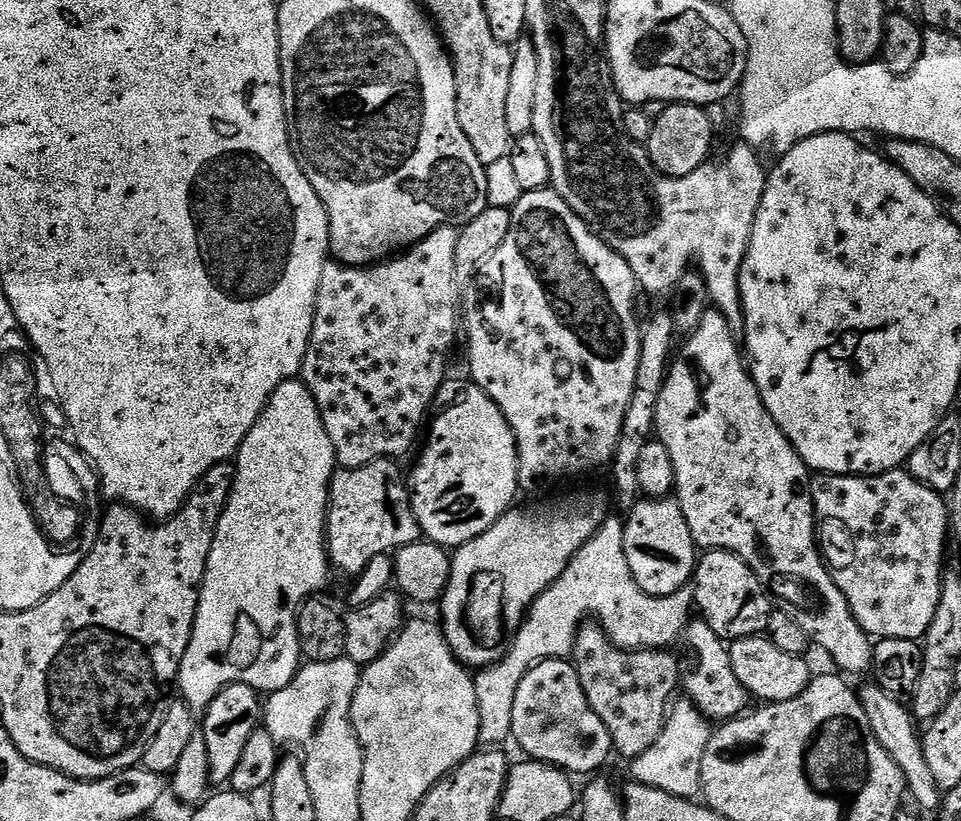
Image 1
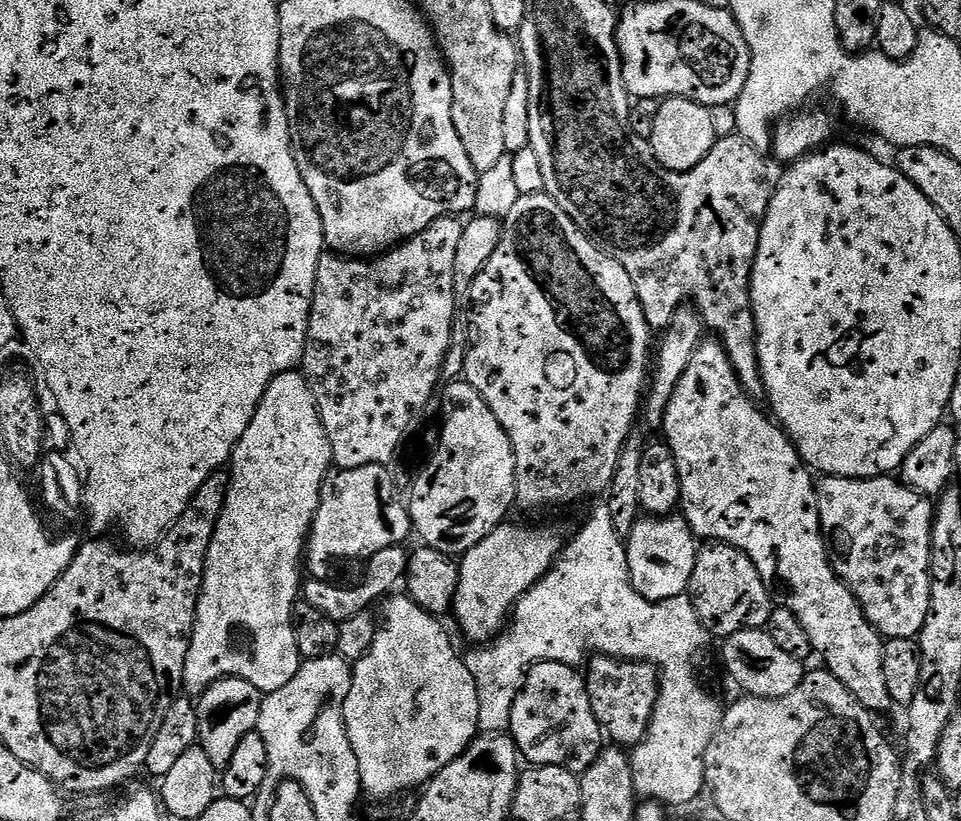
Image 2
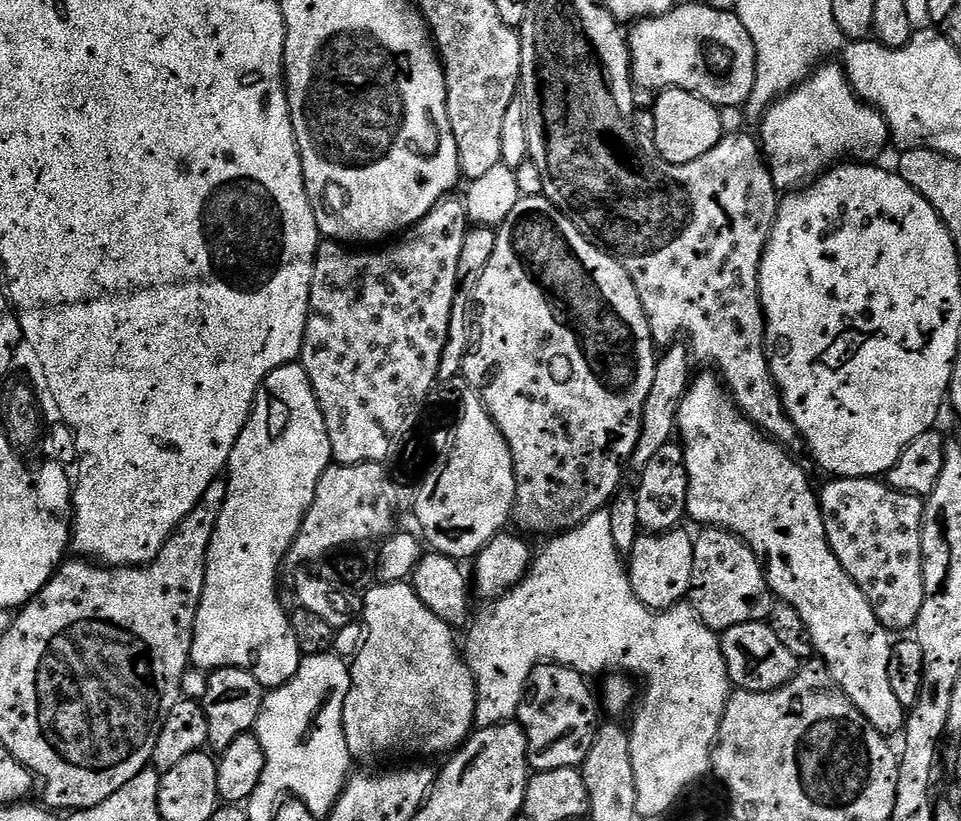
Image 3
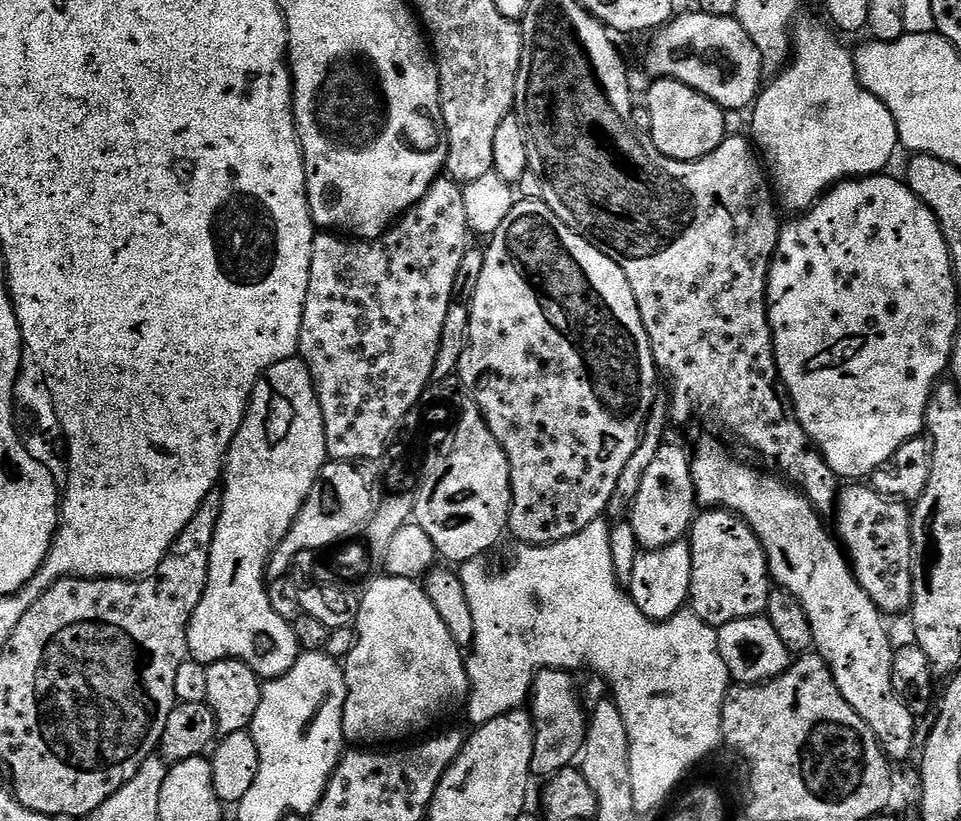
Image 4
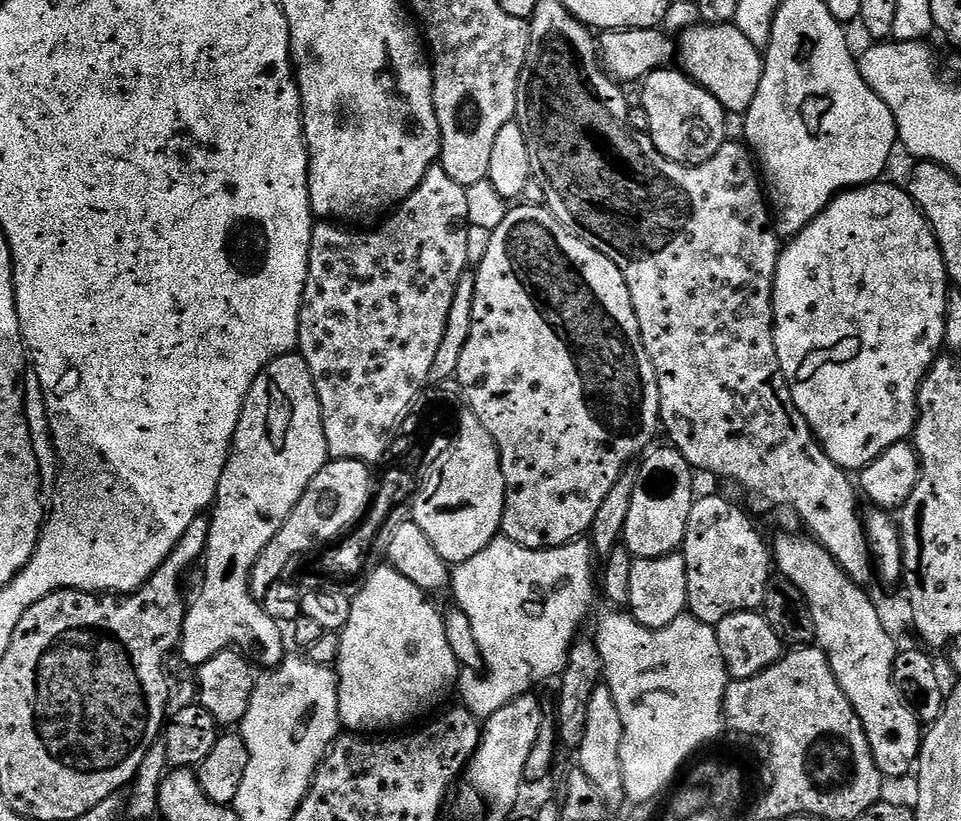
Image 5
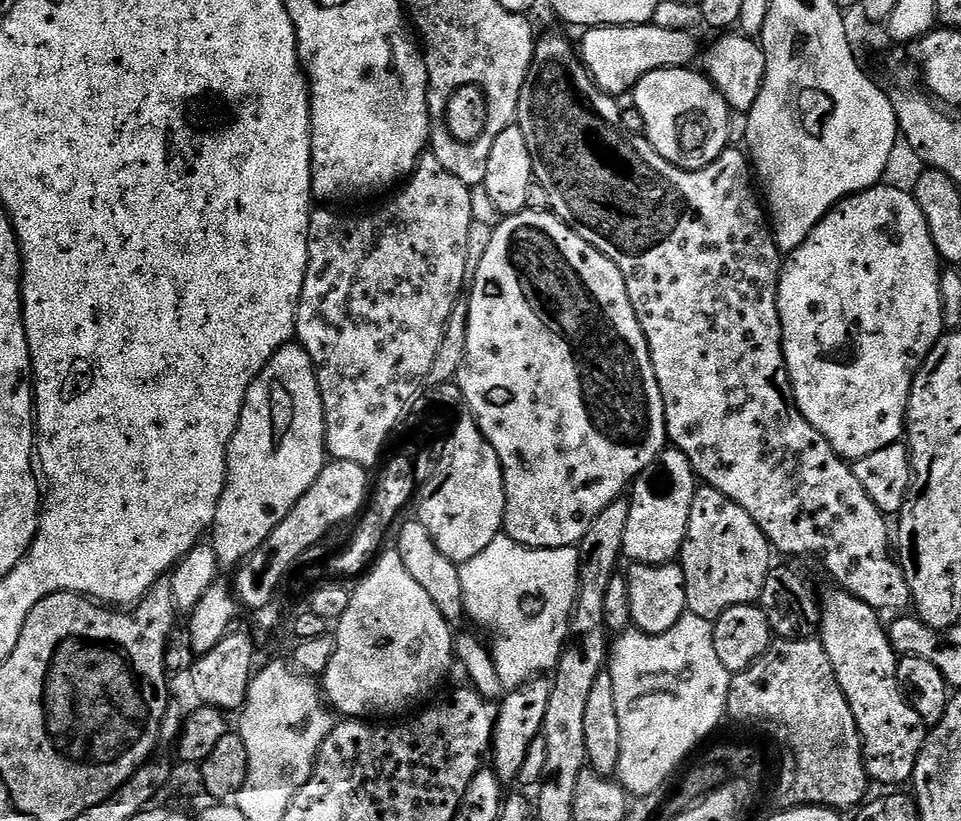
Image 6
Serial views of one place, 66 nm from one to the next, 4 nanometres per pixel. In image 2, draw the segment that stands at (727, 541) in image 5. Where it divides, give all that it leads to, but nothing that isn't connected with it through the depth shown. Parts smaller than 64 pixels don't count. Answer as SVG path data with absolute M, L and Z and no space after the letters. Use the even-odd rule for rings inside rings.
M708 542L697 551L694 574L686 594L694 602L694 610L712 638L738 634L738 630L747 628L764 628L774 607L773 593L762 582L754 562L750 562L745 552L729 544Z

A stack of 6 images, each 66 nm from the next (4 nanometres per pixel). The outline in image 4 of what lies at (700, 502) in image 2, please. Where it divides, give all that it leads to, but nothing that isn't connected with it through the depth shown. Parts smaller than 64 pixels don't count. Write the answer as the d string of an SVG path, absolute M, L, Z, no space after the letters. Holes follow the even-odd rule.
M704 436L696 444L696 452L691 453L692 481L696 491L697 505L709 508L723 508L725 512L733 512L740 517L760 541L764 549L764 557L768 559L768 575L774 581L775 587L784 588L798 602L802 604L802 610L806 610L806 618L810 618L810 630L814 630L814 648L818 655L828 663L828 669L832 671L834 682L854 706L858 718L874 730L882 750L887 754L889 761L904 760L912 752L912 747L917 747L916 724L917 717L902 706L902 698L894 694L892 685L892 654L894 643L888 637L884 629L885 617L870 602L870 594L858 586L856 575L852 573L852 565L841 545L834 539L833 533L824 529L821 513L813 508L812 503L800 493L799 488L788 483L787 480L771 471L759 472L740 460L735 460L728 453L728 448L720 440L712 436Z

